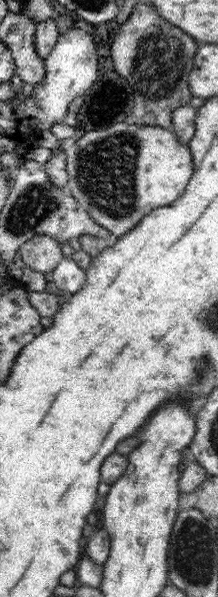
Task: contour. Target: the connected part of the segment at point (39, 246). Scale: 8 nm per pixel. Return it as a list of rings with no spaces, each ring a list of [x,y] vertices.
[[[46,235],[29,238],[20,248],[21,259],[36,272],[52,272],[54,267],[64,258],[61,244]]]

